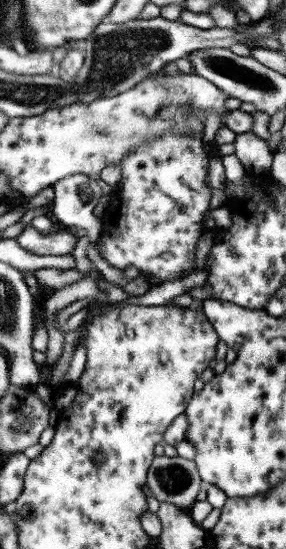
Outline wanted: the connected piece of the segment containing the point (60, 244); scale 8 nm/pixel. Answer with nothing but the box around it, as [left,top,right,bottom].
[16,226,77,256]

